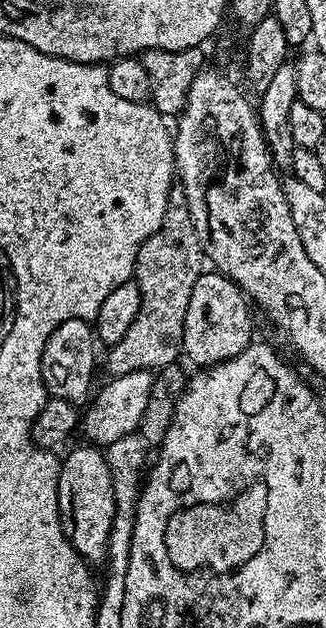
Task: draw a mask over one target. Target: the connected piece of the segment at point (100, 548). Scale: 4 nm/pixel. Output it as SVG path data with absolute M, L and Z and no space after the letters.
M81 444L67 458L63 457L58 471L58 511L62 528L76 552L87 563L105 563L108 536L114 515L112 476L105 453L93 444Z

